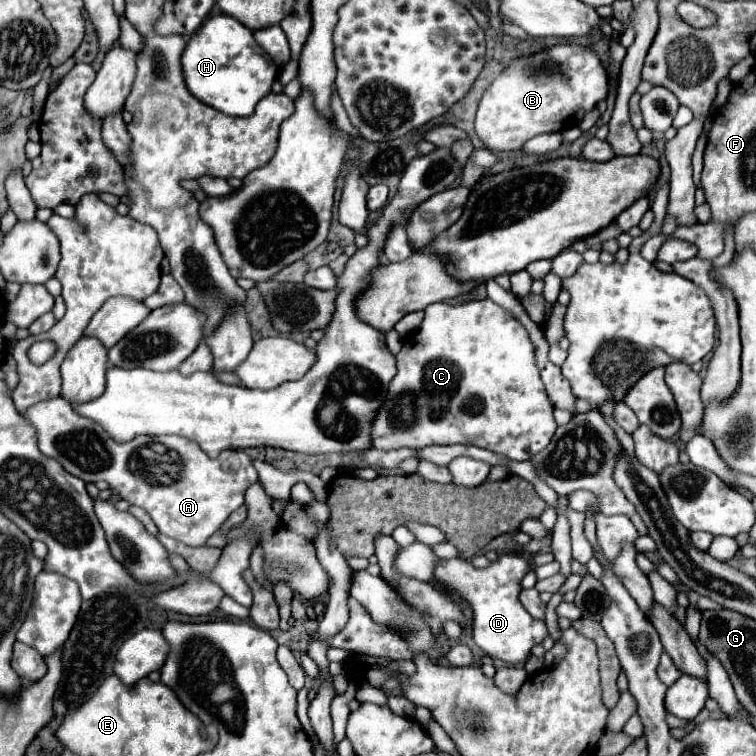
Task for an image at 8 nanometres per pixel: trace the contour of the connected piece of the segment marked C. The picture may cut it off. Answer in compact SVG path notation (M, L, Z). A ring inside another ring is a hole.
M491 299L463 305L427 305L417 333L403 341L397 353L397 375L389 383L389 399L371 423L373 449L423 449L432 445L475 445L513 461L527 461L545 449L557 429L553 403L547 397L535 363L535 345L511 311Z

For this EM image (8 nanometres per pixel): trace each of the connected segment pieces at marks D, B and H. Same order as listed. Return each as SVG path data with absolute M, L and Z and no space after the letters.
M501 553L485 569L475 569L463 559L443 559L435 565L433 581L443 585L449 593L469 597L473 609L473 641L493 659L509 665L523 665L533 645L541 643L547 635L545 621L535 621L519 603L521 579L531 571L531 563L519 553Z
M557 45L547 51L515 59L485 91L475 131L483 147L519 151L525 141L541 133L555 133L579 125L583 113L607 97L609 77L599 57L585 47Z
M213 15L209 17L199 31L195 31L183 51L181 57L181 65L183 65L183 75L185 75L185 83L189 85L189 91L203 103L227 113L227 115L235 115L235 117L249 117L255 111L255 105L271 93L271 85L277 79L277 65L271 61L269 55L257 51L256 42L253 37L253 31L239 21L235 21L233 17L227 15Z

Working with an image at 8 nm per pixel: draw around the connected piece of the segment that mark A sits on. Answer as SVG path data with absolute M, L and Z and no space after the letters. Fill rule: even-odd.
M63 397L41 401L21 415L35 427L43 455L57 459L85 483L107 481L125 501L143 507L163 535L189 547L205 545L227 517L243 505L247 487L257 483L253 459L245 451L227 449L217 459L211 459L195 441L175 435L143 435L127 443L115 443L95 421L75 415Z

